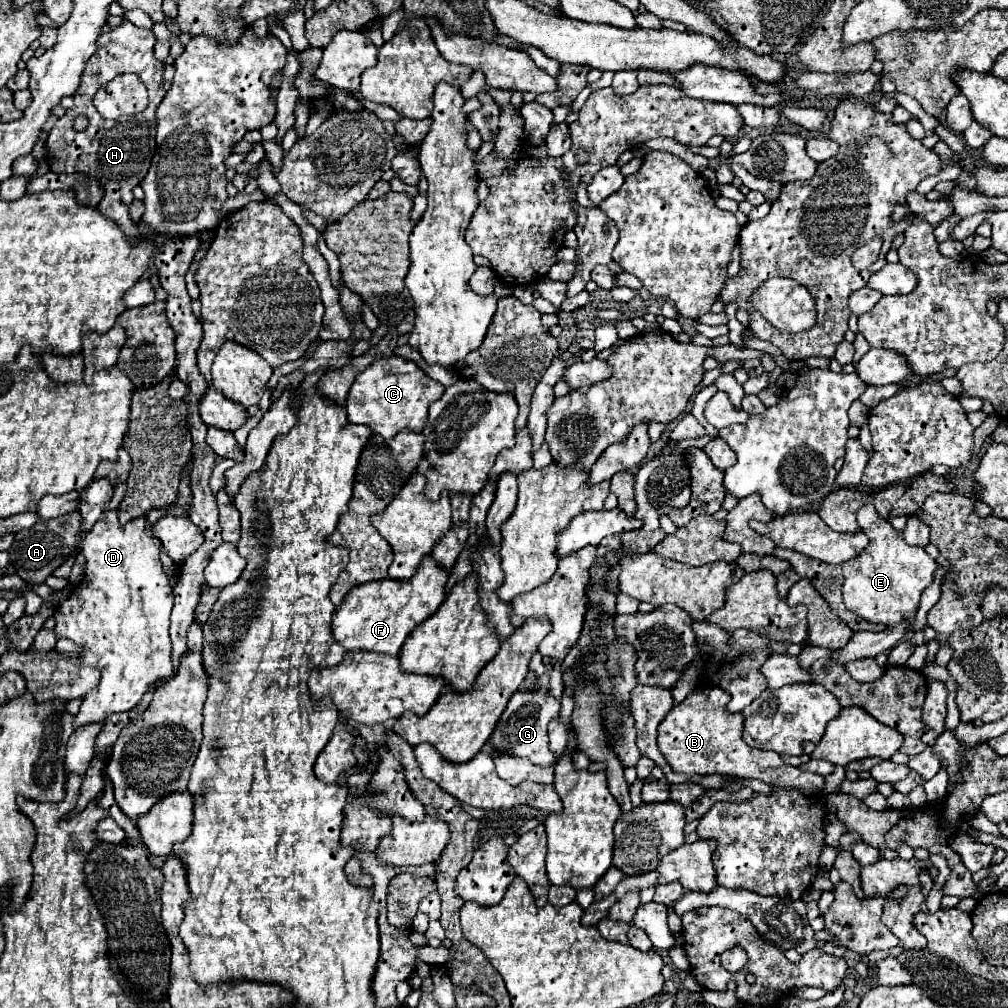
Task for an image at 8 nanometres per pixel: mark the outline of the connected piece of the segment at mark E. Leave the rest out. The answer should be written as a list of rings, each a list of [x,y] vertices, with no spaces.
[[[864,505],[858,511],[858,523],[868,535],[870,543],[860,557],[842,565],[846,577],[842,585],[844,605],[870,623],[882,623],[886,627],[906,623],[912,629],[920,595],[934,583],[934,573],[938,569],[936,561],[922,547],[908,545],[902,537],[902,531],[896,531],[886,519],[882,519],[874,505]]]

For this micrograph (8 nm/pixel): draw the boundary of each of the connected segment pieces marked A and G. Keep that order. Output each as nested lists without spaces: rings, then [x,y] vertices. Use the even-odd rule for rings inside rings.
[[[78,511],[68,513],[64,517],[38,521],[30,529],[22,529],[14,535],[14,543],[10,547],[10,563],[18,577],[32,585],[42,585],[48,575],[52,575],[62,563],[66,563],[72,555],[78,555],[80,541],[84,537],[82,529],[82,515]]]
[[[548,675],[540,677],[540,691],[530,693],[530,691],[516,691],[510,701],[506,711],[502,713],[494,733],[490,735],[486,747],[490,747],[490,751],[498,751],[502,755],[508,757],[516,757],[516,759],[528,759],[534,765],[540,767],[548,767],[556,763],[556,755],[550,751],[548,747],[548,723],[558,719],[558,711],[560,711],[560,703],[548,693]]]

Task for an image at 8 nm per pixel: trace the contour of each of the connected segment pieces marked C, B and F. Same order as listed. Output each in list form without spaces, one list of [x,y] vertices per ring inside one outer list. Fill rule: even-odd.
[[[392,355],[386,359],[376,359],[368,369],[364,369],[354,385],[348,391],[346,413],[352,423],[368,425],[374,433],[384,439],[394,437],[404,427],[412,431],[422,431],[428,417],[428,405],[440,399],[444,387],[430,379],[414,361],[406,361],[404,357]]]
[[[700,687],[692,691],[682,703],[678,703],[658,725],[658,749],[676,773],[686,775],[730,775],[730,777],[754,777],[768,785],[796,787],[802,793],[820,793],[824,777],[818,773],[806,773],[798,767],[788,767],[778,753],[750,747],[742,739],[742,715],[728,713],[726,703],[730,695],[720,687]]]
[[[426,557],[410,581],[382,579],[352,587],[332,617],[334,639],[346,653],[370,651],[398,655],[406,637],[442,605],[446,579],[448,573],[438,567],[432,557]]]

